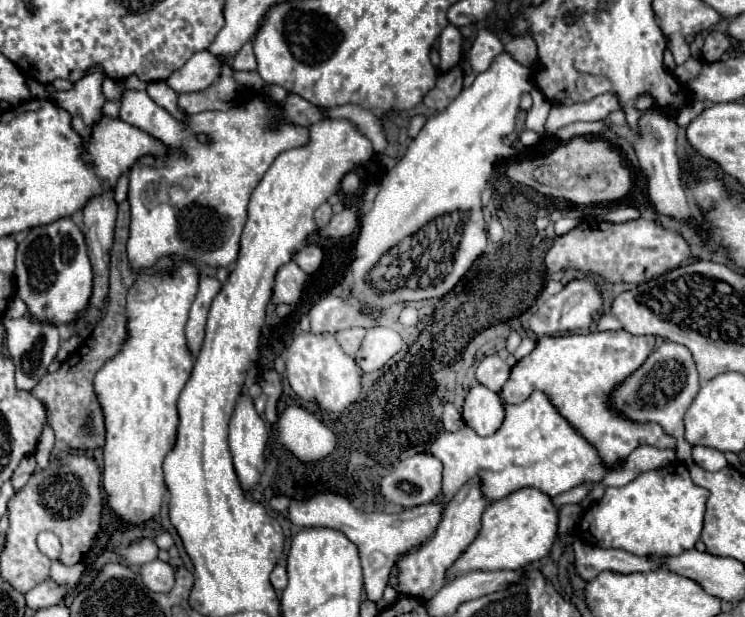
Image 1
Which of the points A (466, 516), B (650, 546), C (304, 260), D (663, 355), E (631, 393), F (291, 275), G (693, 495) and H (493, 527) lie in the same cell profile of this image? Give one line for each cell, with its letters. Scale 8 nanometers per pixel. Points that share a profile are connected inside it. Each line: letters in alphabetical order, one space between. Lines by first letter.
A
B G
C
D E
F
H

